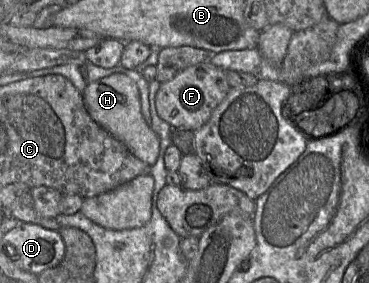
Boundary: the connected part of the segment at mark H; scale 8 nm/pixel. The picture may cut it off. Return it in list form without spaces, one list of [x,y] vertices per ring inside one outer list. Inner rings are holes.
[[[121,73],[111,74],[87,84],[82,96],[89,115],[99,126],[125,144],[138,159],[151,166],[156,162],[159,138],[142,115],[140,93],[131,78]]]

